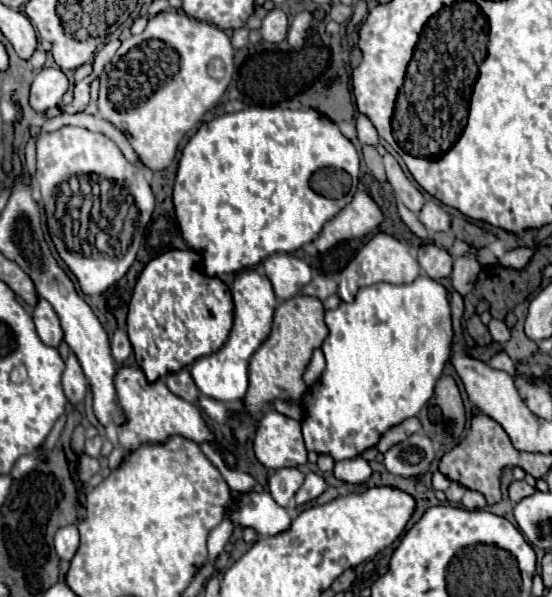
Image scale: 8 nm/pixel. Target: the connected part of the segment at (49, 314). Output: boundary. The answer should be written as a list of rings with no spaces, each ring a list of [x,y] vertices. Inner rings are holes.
[[[40,299],[34,309],[34,325],[36,325],[40,339],[46,345],[58,347],[58,343],[62,341],[62,329],[60,329],[58,315],[54,313],[52,305],[46,299]]]

